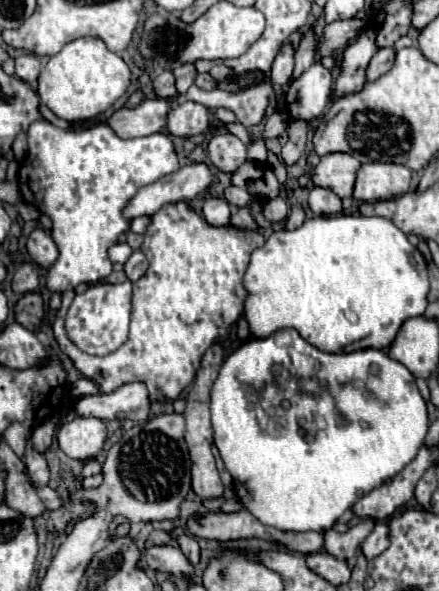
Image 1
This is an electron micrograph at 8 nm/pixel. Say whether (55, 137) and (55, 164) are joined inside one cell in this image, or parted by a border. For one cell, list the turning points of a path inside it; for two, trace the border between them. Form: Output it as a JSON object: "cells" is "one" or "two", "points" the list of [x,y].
{"cells":"one","points":[[63,151]]}

